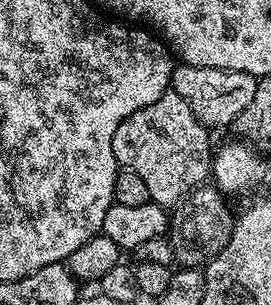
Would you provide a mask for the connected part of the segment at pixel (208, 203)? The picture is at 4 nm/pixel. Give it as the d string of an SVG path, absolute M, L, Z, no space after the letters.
M202 186L193 189L172 209L167 239L173 248L173 259L180 267L201 268L208 264L214 256L218 256L223 246L227 246L235 227L235 212L229 209L228 203L230 204L230 201L224 192L213 186Z

